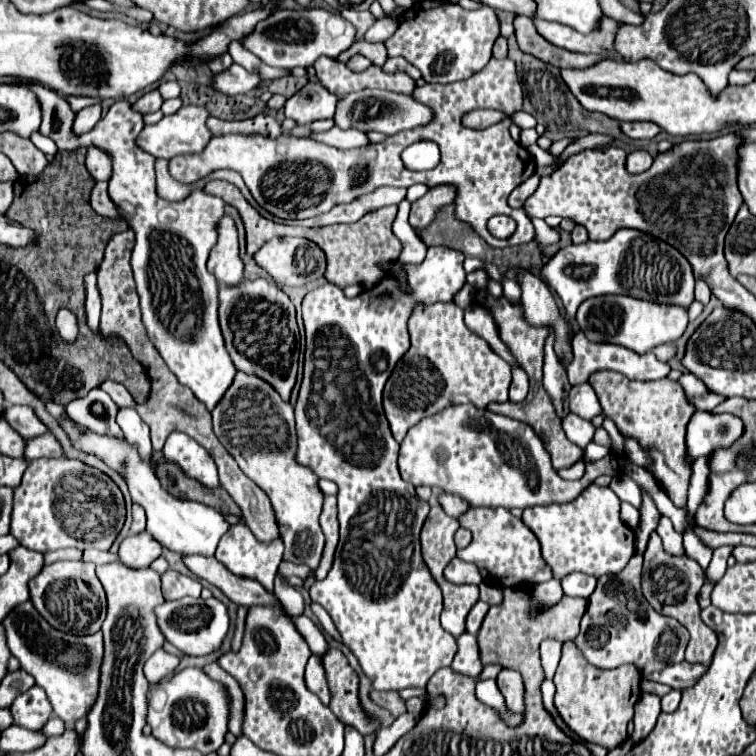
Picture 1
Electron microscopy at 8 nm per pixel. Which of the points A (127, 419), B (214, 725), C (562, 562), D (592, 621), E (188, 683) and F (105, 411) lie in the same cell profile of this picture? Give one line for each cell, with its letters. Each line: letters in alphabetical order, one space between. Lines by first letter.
A
B E
C
D
F

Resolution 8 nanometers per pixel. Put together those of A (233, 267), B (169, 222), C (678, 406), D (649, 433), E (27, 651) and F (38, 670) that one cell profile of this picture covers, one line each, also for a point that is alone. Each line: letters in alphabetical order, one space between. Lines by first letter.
A
B
C D
E F

